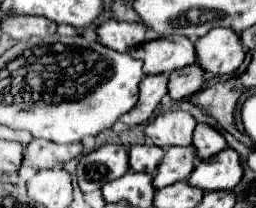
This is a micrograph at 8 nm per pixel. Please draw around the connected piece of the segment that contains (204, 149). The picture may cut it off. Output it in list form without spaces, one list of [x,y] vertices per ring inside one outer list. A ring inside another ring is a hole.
[[[199,123],[195,127],[195,133],[193,133],[193,145],[197,147],[197,157],[199,159],[209,159],[209,157],[217,155],[221,149],[225,149],[227,141],[211,125]]]

